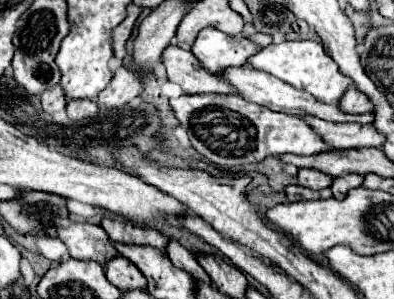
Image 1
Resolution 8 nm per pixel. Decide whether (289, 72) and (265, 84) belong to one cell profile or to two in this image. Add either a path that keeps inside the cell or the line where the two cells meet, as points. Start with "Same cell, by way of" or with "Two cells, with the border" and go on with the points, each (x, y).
Two cells, with the border (248, 64), (253, 69), (270, 73), (273, 77), (283, 80), (297, 89), (308, 91), (317, 101), (322, 101), (323, 103), (339, 102)

